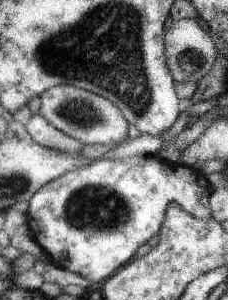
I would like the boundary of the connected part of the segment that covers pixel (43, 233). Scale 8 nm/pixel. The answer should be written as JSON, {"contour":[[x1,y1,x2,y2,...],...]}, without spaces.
{"contour":[[134,156,121,160,102,157,95,164,65,173,42,187,29,201,26,223,32,238,42,247,51,263,78,273,90,283,102,283,132,261,144,243,159,235,172,204,178,204,199,220,212,220,211,194,208,179,198,169,167,162,156,156]]}

